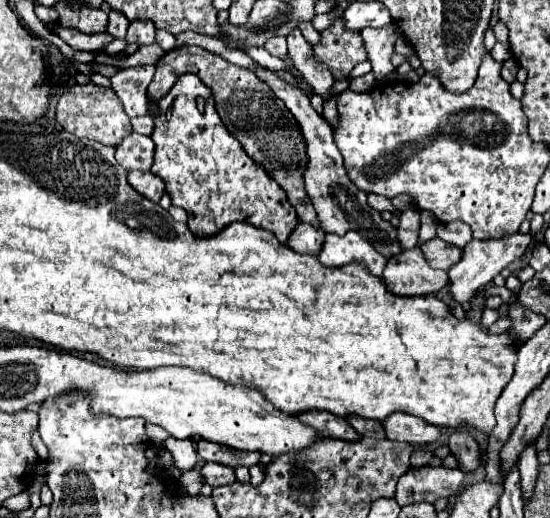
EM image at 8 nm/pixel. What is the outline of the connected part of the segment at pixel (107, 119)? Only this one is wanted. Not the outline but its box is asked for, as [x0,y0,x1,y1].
[56,83,132,147]

